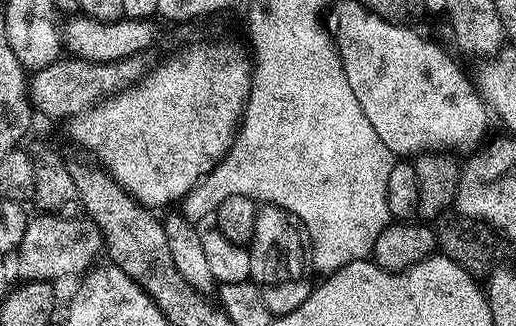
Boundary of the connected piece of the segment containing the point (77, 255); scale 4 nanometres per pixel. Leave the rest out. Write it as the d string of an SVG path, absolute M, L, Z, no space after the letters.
M43 212L43 217L31 216L26 222L26 234L20 244L17 252L22 253L18 265L22 268L22 277L28 281L48 281L53 282L54 277L66 277L69 273L85 274L87 270L95 264L98 256L104 253L104 234L102 228L95 221L86 215L80 217L56 217L53 212Z

